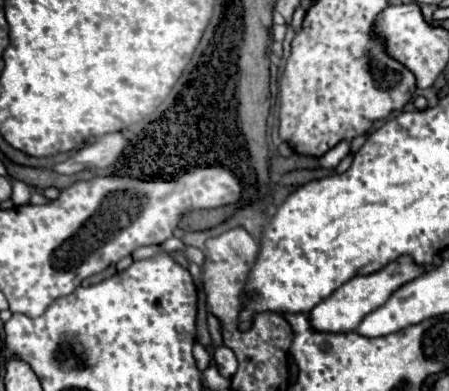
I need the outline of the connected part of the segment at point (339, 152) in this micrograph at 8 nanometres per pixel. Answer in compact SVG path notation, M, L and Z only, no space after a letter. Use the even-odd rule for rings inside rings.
M347 139L339 141L331 151L327 151L323 157L319 157L319 165L321 165L323 169L333 169L333 167L337 167L339 161L349 153L349 149L351 149L351 141L347 141Z

